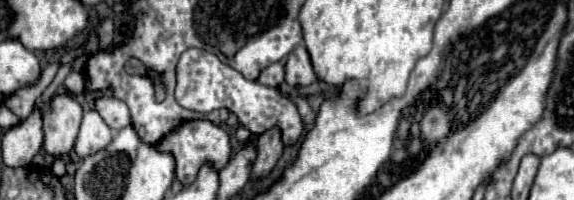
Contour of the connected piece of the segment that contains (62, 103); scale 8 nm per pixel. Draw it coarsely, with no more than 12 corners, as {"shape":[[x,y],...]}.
{"shape":[[55,95],[43,113],[43,147],[51,157],[73,151],[81,105]]}

